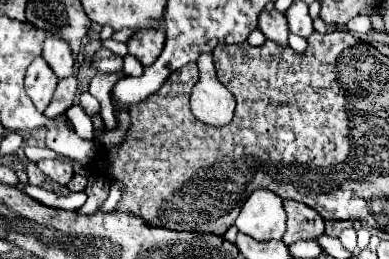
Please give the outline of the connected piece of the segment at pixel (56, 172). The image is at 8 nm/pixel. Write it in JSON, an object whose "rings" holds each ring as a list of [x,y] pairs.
{"rings":[[[41,159],[37,161],[37,167],[55,183],[67,185],[69,179],[73,177],[73,167],[63,161],[51,161],[51,159]]]}

